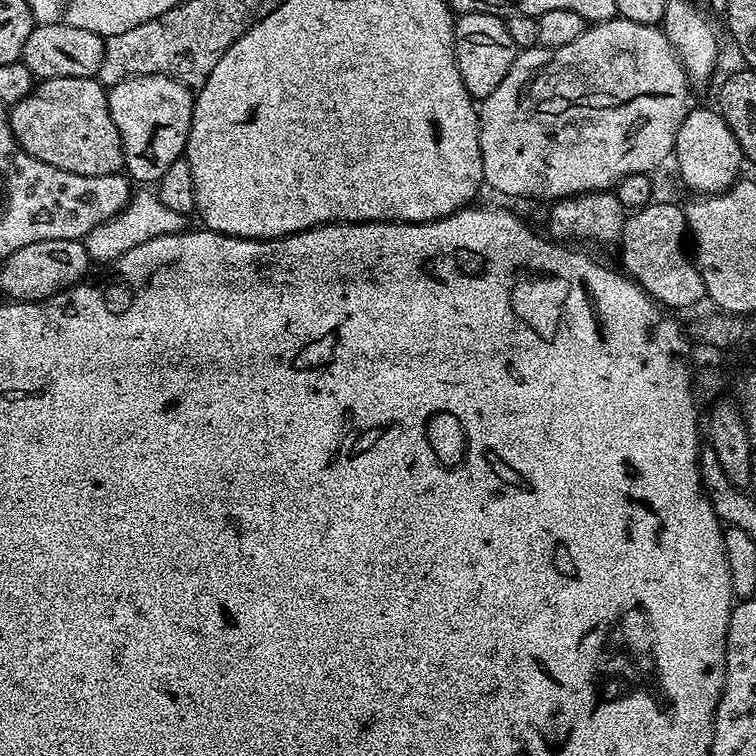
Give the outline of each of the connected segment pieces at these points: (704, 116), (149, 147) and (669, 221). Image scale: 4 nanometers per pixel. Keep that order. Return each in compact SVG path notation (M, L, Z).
M693 107L684 115L682 126L676 131L675 160L680 180L692 191L690 193L713 196L741 179L740 163L745 163L746 157L744 150L738 146L738 138L730 134L730 126L726 126L715 107Z
M128 76L107 89L108 113L118 126L124 147L124 168L137 185L152 186L166 174L170 162L184 156L192 125L193 89L173 76Z
M654 200L646 207L631 211L625 217L620 239L624 264L622 266L627 275L642 285L661 307L676 312L707 297L705 284L696 262L684 252L686 233L685 209L680 204L678 206Z

